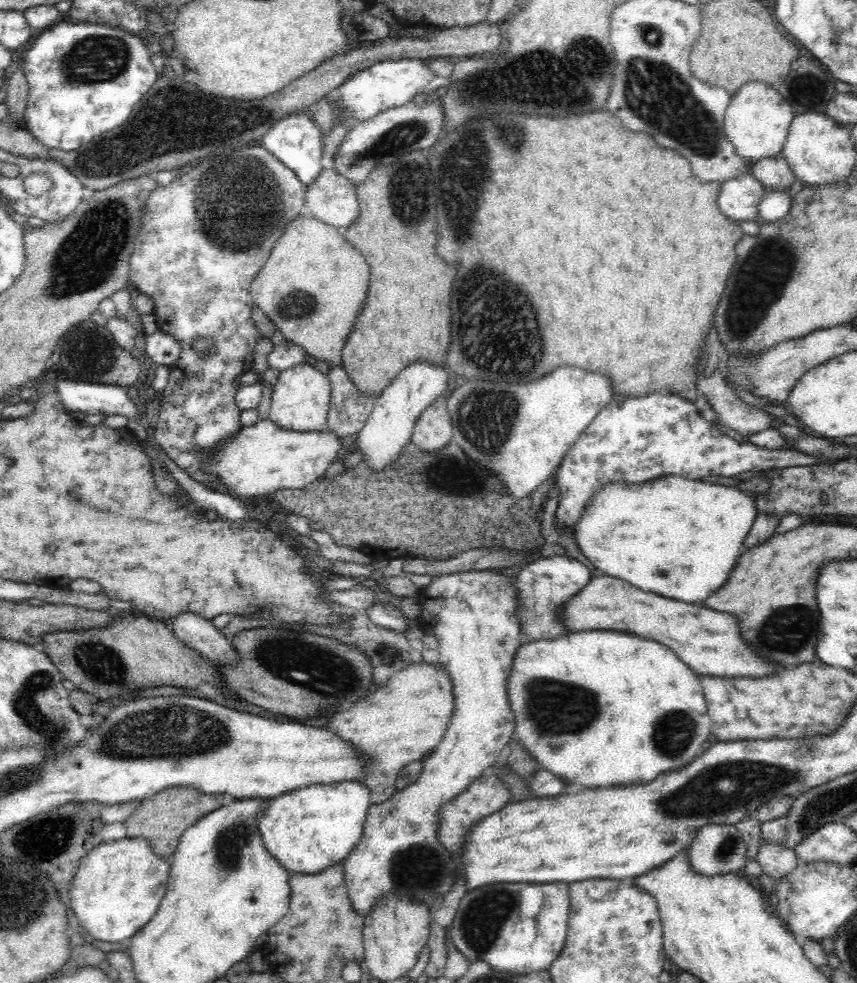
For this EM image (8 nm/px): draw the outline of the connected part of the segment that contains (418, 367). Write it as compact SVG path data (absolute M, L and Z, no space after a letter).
M414 361L402 369L382 394L375 398L372 412L362 430L358 432L358 459L366 461L368 467L379 471L398 458L402 446L411 442L411 432L416 419L435 398L445 393L447 382L448 374L444 364L432 365L426 361Z

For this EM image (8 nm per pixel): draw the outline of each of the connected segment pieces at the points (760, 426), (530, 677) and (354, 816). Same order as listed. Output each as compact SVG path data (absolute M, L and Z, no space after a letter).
M719 369L708 377L698 377L695 385L697 393L705 396L716 412L717 420L744 436L778 425L778 420L774 423L772 416L762 409L743 402L726 384Z
M588 630L568 633L567 635L555 639L540 639L521 644L514 655L512 670L506 683L508 702L515 718L514 737L523 745L538 767L549 770L565 784L574 784L576 790L582 788L606 788L606 786L620 786L620 784L646 784L652 782L658 774L674 768L684 768L690 764L701 746L708 740L711 733L712 719L708 714L702 686L694 672L678 660L678 656L673 650L666 648L663 644L658 644L654 640L646 640L640 636L632 636L631 633L622 633L612 630Z
M358 781L331 782L305 786L286 791L277 797L264 800L262 808L255 814L266 850L286 870L300 874L318 874L334 863L342 864L348 853L361 839L366 813L372 806L370 791Z

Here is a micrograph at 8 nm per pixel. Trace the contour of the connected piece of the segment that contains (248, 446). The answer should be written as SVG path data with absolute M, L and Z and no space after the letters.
M259 419L255 424L250 425L250 426L245 426L242 428L242 430L238 430L238 434L236 434L236 436L230 436L230 438L226 438L226 440L224 440L224 442L222 442L222 444L220 444L220 446L218 446L218 448L214 448L214 450L210 450L210 452L206 452L206 454L203 454L203 452L200 451L200 453L202 453L202 460L200 460L200 463L202 463L202 465L204 465L204 469L206 469L206 473L214 473L214 475L216 475L216 477L218 477L218 483L222 482L222 484L224 484L224 486L226 486L226 488L228 488L228 493L231 493L233 496L236 496L238 499L240 498L256 498L256 496L264 496L267 494L271 494L273 492L282 490L282 489L301 489L304 488L306 485L309 485L311 482L316 481L317 479L320 479L322 477L322 474L324 474L324 472L326 472L326 469L334 464L334 458L336 458L336 456L338 456L338 452L340 452L340 448L342 448L342 438L338 437L338 435L336 435L336 433L332 433L328 430L326 431L292 431L292 430L286 430L282 427L280 427L280 425L276 425L276 423L270 421L270 419Z

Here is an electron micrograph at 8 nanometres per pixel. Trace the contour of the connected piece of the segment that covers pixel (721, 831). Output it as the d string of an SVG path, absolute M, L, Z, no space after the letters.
M707 824L696 831L688 848L688 859L692 869L702 875L742 873L746 848L736 825Z

